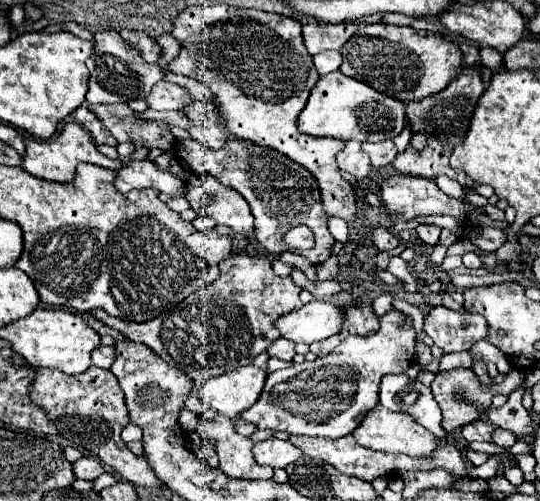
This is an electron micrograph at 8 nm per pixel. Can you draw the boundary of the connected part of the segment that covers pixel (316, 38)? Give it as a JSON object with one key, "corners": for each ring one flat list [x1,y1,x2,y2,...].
{"corners":[[309,22,303,26,303,42,309,54,319,54,325,50,339,50,359,28,359,22,345,24,317,24]]}

